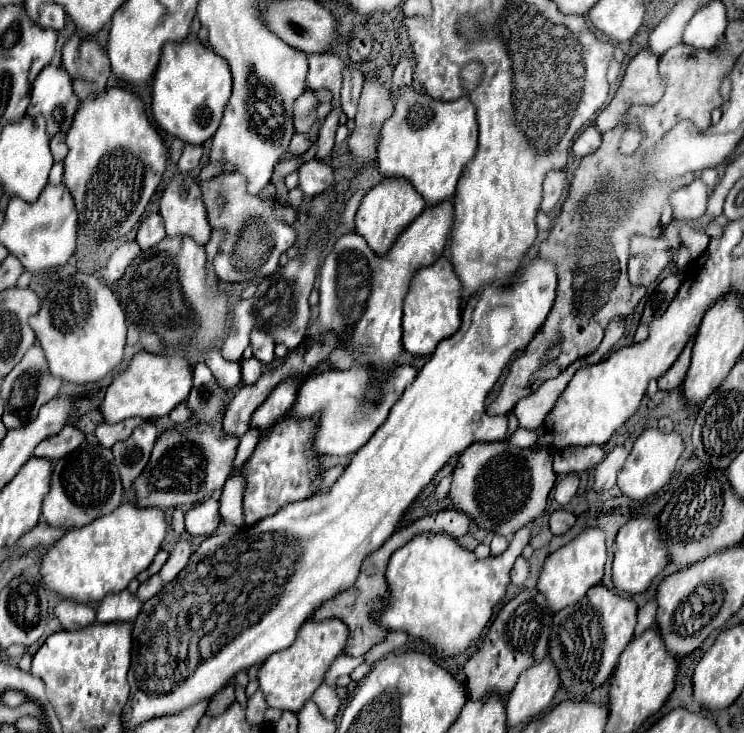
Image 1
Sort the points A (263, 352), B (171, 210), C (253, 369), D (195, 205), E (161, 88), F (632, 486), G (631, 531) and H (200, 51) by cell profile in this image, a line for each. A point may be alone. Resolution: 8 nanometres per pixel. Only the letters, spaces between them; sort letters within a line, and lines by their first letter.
A
B D
C
E H
F
G

